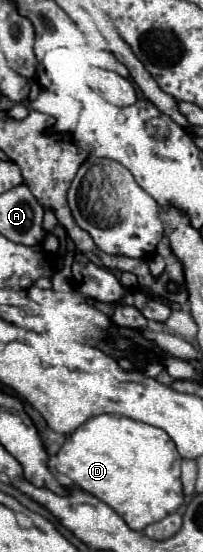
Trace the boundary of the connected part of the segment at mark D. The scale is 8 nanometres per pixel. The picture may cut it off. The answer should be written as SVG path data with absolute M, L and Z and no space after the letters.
M96 415L68 435L60 447L56 469L82 491L110 505L134 531L164 519L184 503L180 481L182 457L164 429L122 415Z

